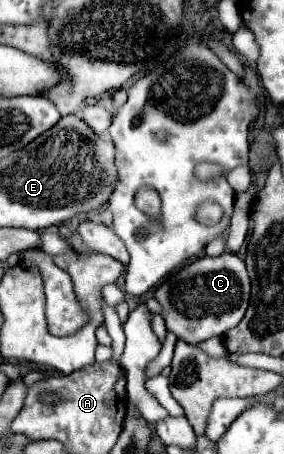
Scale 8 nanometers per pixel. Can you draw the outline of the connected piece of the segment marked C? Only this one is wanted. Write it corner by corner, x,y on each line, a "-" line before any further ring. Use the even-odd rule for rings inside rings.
225,251
219,257
201,257
167,277
155,289
153,297
161,303
161,315
167,331
175,333
177,339
197,343
209,337
219,337
235,327
247,311
249,291
251,283
245,263
235,253

